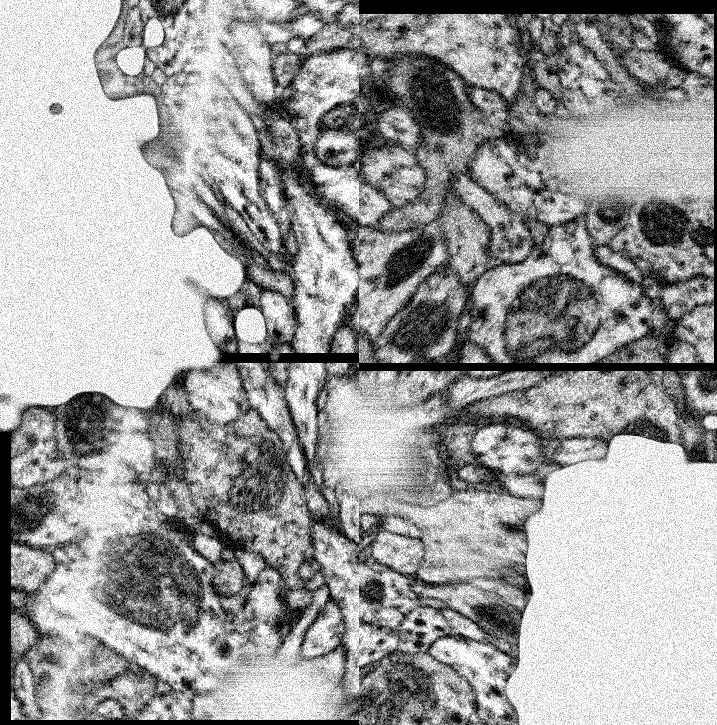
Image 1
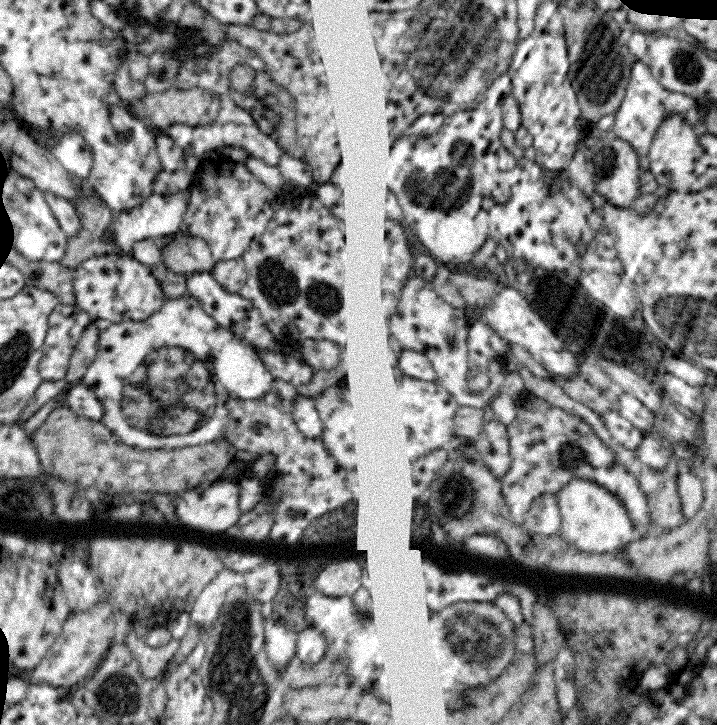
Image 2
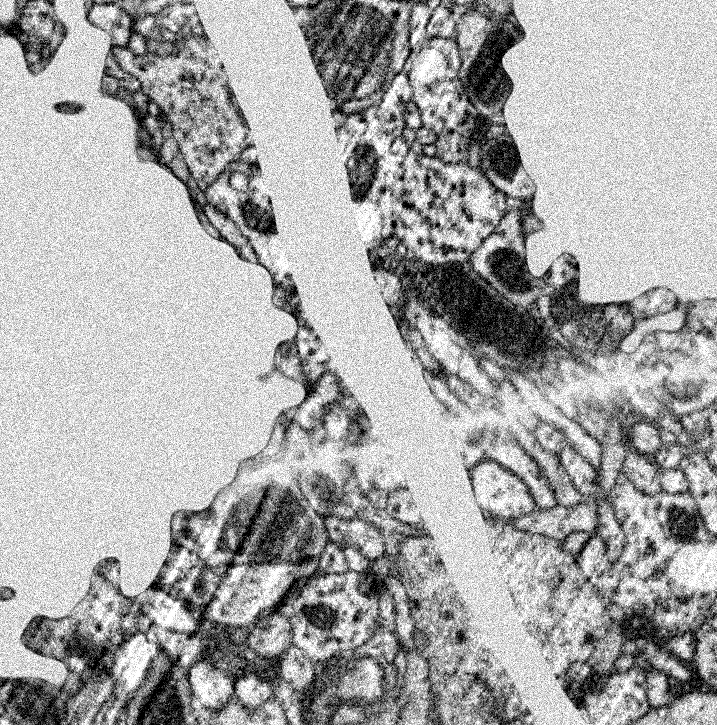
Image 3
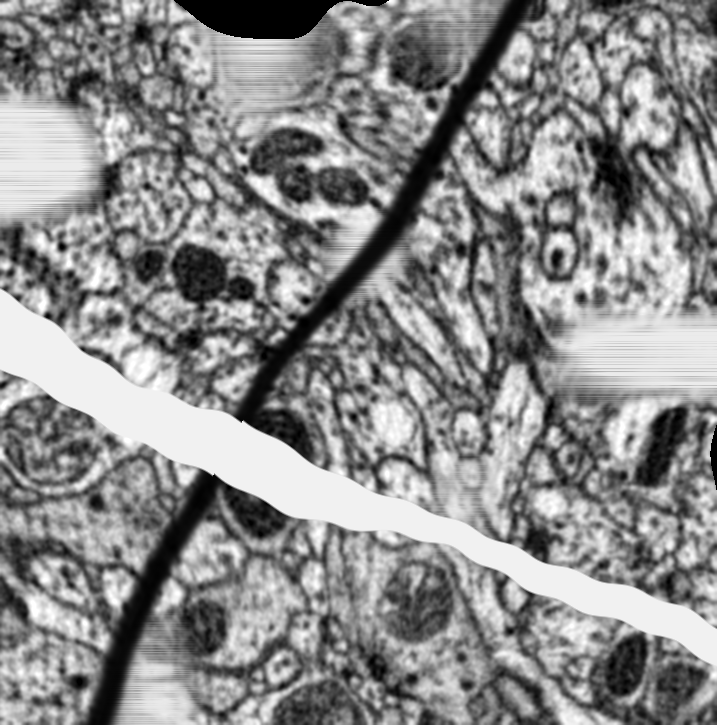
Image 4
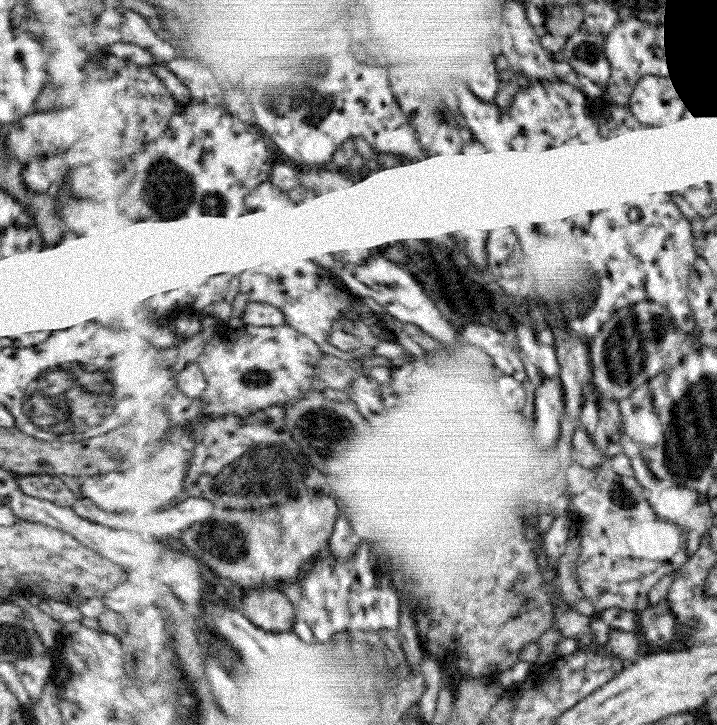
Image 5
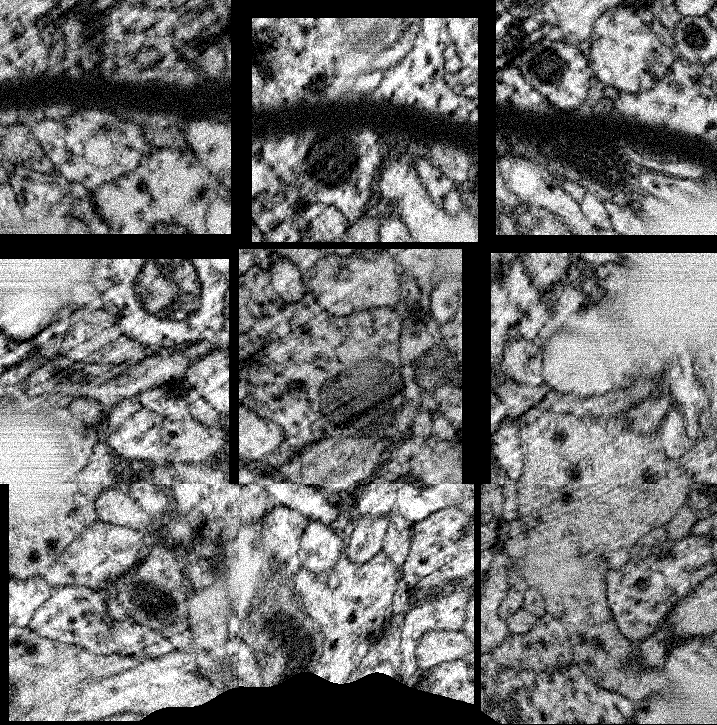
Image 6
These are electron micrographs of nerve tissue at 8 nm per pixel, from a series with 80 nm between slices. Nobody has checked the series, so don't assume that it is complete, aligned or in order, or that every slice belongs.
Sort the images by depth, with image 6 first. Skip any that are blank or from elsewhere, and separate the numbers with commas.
6, 3, 2, 5, 4, 1

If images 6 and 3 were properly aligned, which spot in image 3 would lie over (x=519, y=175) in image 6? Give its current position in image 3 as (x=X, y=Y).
(x=441, y=343)

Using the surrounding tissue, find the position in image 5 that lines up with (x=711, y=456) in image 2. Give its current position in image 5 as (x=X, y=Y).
(x=561, y=428)

